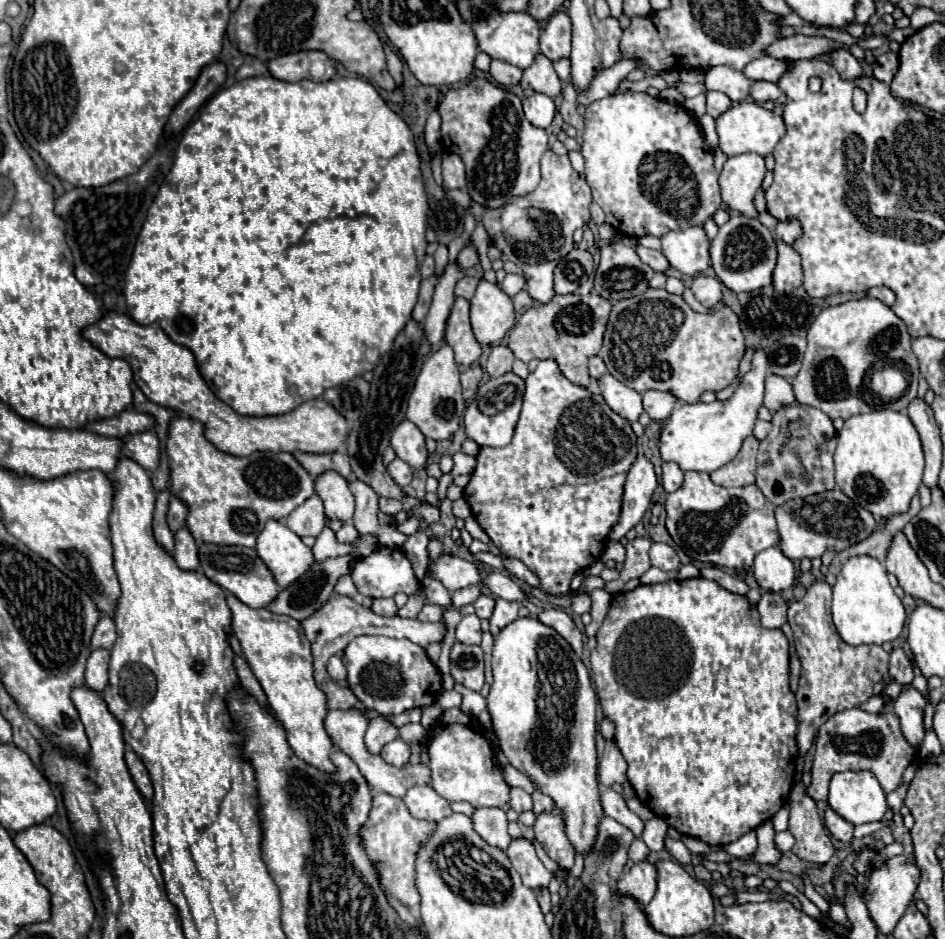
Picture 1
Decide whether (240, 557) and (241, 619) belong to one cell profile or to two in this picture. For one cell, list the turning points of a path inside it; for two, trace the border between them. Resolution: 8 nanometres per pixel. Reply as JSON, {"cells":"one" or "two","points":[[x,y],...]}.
{"cells":"two","points":[[227,593],[233,594],[238,600],[250,606],[250,608],[267,607]]}

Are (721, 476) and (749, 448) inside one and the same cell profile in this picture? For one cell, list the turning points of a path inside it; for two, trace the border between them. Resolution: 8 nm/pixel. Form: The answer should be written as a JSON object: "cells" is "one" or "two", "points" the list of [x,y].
{"cells":"one","points":[[741,468]]}

